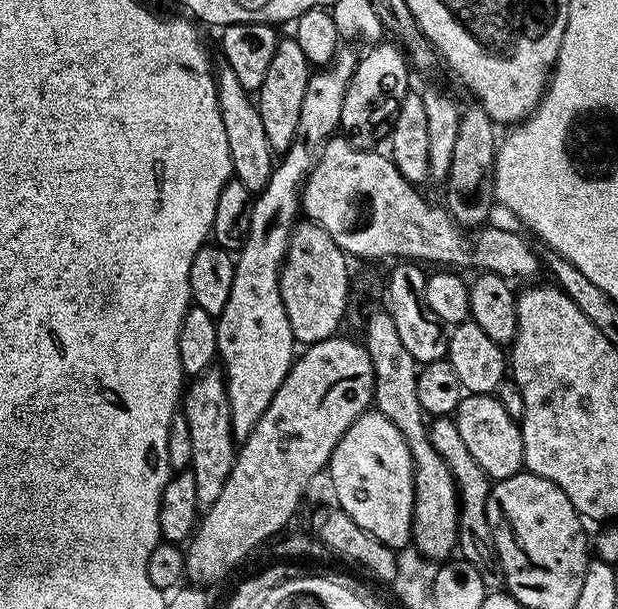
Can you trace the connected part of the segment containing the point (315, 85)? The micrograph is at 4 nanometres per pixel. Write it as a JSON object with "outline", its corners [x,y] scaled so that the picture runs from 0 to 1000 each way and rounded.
{"outline":[[[566,74],[549,76],[539,97],[526,105],[524,113],[506,118],[498,133],[498,146],[492,146],[492,172],[485,172],[485,205],[482,223],[437,286],[434,304],[426,314],[416,315],[414,325],[405,337],[405,374],[392,411],[383,414],[379,429],[379,453],[375,455],[375,481],[369,481],[369,501],[362,501],[359,516],[351,519],[353,532],[353,589],[362,611],[366,644],[372,660],[372,690],[380,722],[390,724],[408,711],[414,691],[434,672],[440,652],[447,652],[447,639],[466,619],[469,601],[479,588],[479,558],[472,547],[472,534],[466,527],[466,514],[460,507],[460,494],[453,484],[451,452],[456,448],[456,429],[463,424],[463,402],[469,396],[469,383],[485,360],[485,328],[489,307],[502,289],[508,273],[524,253],[524,243],[532,236],[540,213],[549,213],[550,186],[557,179],[557,153],[563,146],[563,133],[570,133],[570,120],[583,95],[581,85],[573,85]]]}

